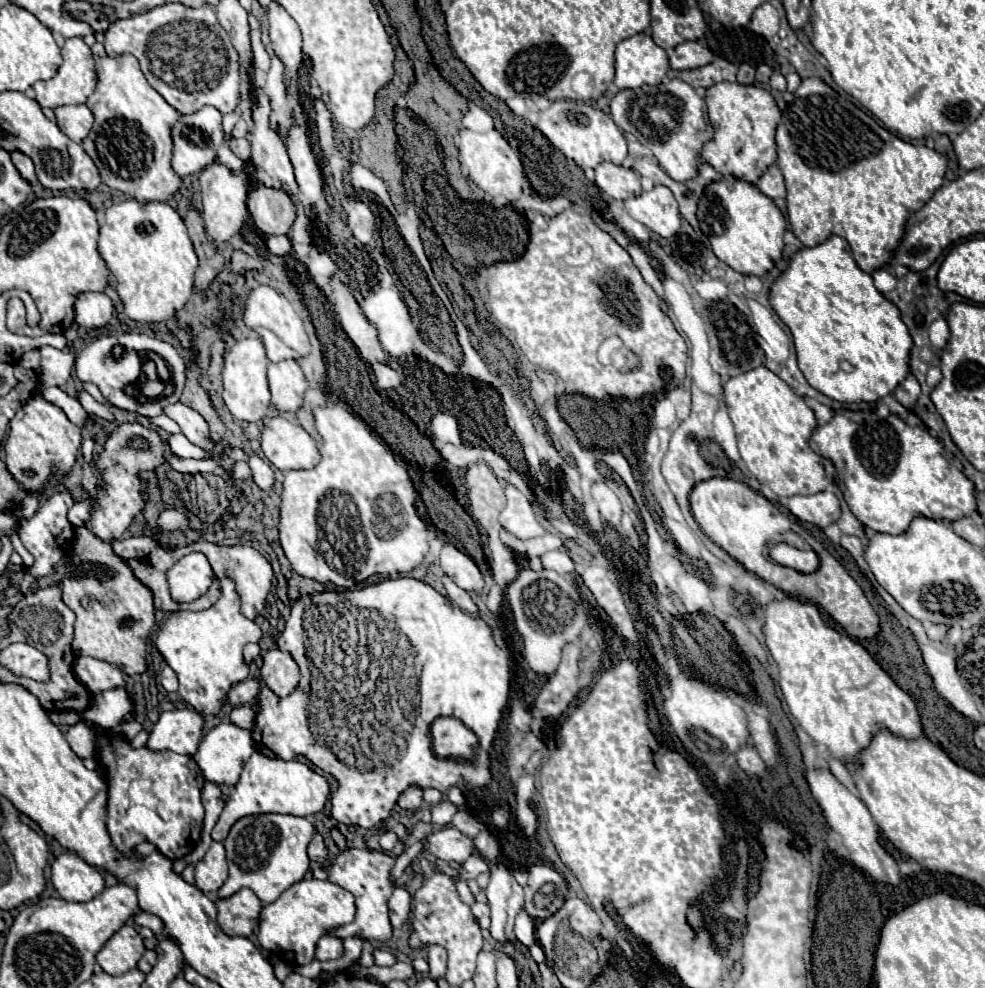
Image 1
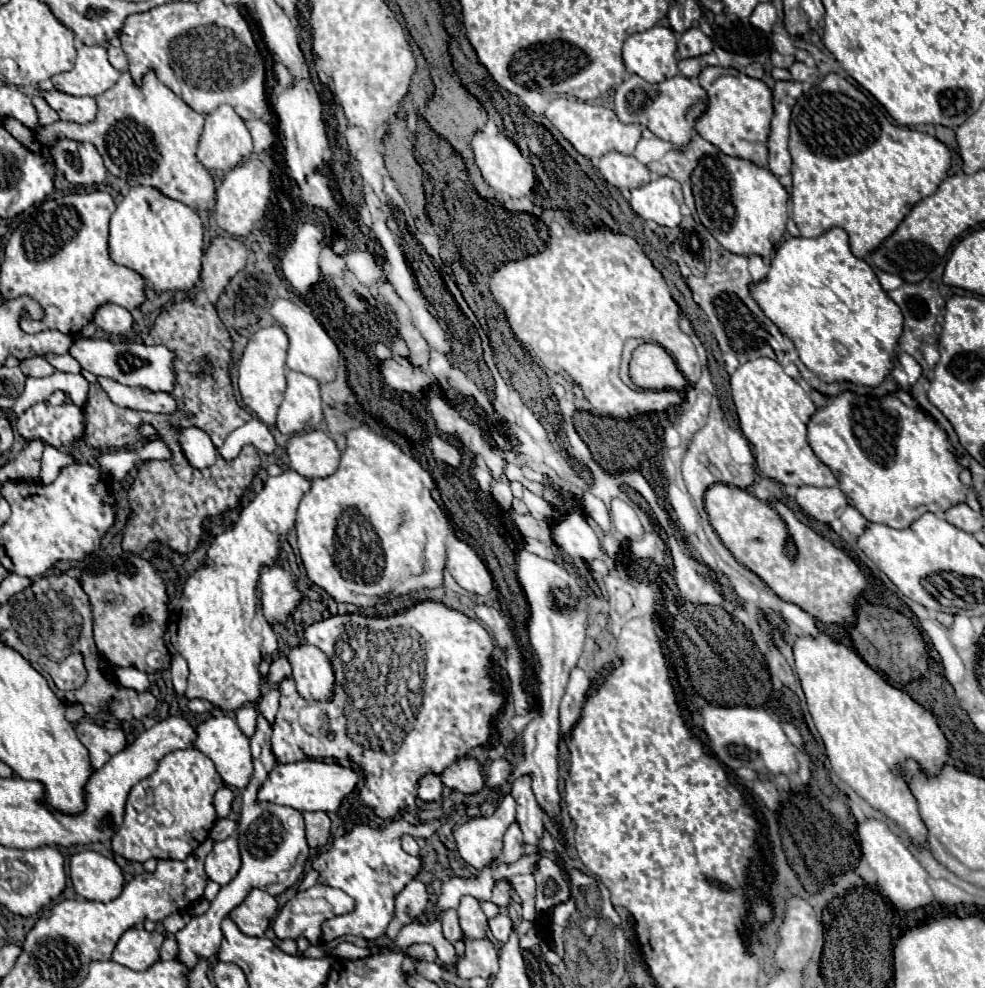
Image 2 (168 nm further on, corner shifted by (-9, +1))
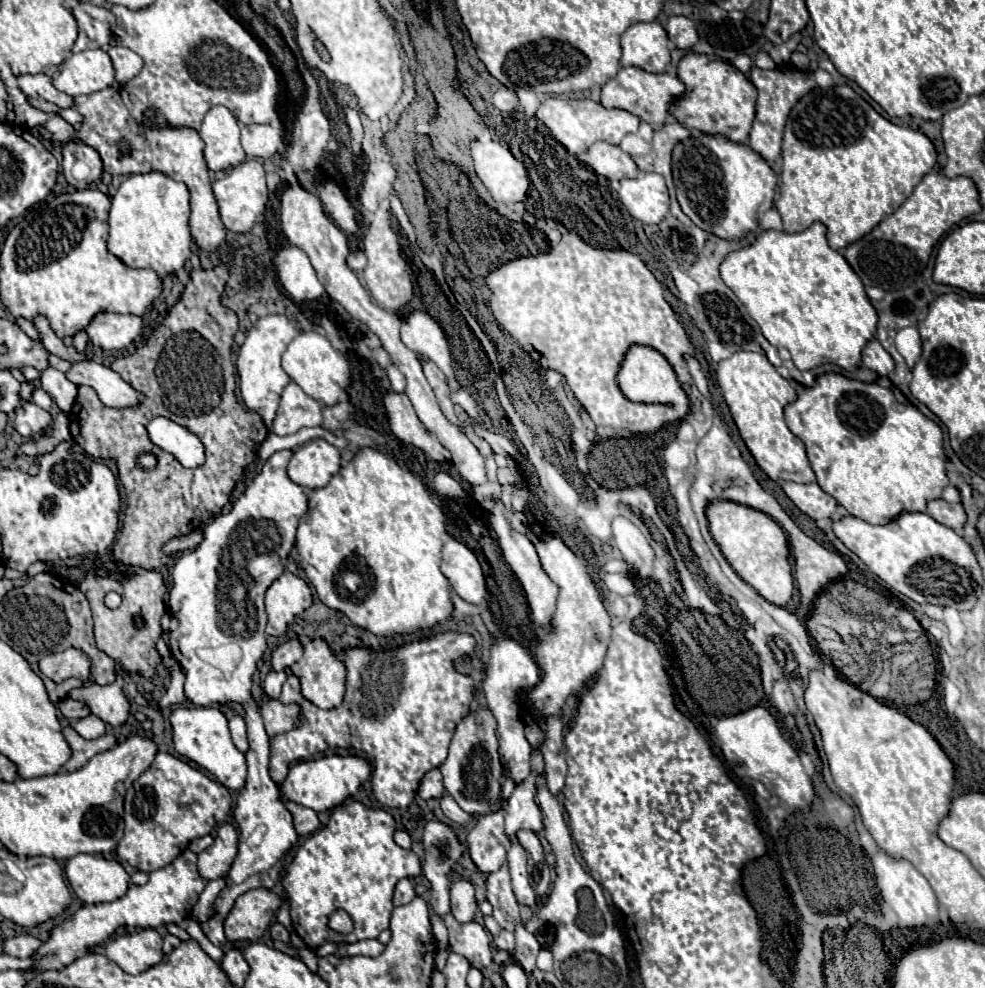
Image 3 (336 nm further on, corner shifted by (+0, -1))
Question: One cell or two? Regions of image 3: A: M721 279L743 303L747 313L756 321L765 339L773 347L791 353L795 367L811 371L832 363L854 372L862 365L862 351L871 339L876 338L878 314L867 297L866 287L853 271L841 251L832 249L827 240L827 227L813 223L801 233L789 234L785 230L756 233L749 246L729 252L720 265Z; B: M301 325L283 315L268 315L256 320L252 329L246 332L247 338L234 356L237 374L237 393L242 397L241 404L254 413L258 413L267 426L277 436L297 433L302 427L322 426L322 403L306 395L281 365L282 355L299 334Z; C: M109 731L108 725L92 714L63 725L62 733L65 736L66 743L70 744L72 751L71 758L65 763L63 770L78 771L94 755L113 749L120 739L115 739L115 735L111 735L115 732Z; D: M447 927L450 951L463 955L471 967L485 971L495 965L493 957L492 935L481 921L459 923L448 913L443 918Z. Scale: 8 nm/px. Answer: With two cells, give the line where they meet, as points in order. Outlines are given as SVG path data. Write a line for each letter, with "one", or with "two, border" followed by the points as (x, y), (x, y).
A: one
B: two, border (292, 380), (280, 393), (271, 430)
C: two, border (70, 723), (83, 737), (89, 739), (97, 738), (109, 732)
D: one

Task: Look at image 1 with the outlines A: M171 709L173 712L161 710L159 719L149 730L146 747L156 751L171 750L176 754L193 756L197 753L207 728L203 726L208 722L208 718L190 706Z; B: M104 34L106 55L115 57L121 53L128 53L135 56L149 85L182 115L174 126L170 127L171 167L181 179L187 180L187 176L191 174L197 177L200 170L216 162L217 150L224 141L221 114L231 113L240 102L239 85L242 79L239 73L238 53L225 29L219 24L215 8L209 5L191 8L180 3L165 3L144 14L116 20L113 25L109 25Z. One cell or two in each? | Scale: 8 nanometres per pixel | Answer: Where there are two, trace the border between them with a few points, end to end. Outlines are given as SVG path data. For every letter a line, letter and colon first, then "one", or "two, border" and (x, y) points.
A: one
B: two, border (221, 113), (213, 105), (206, 104), (192, 113), (182, 115)

